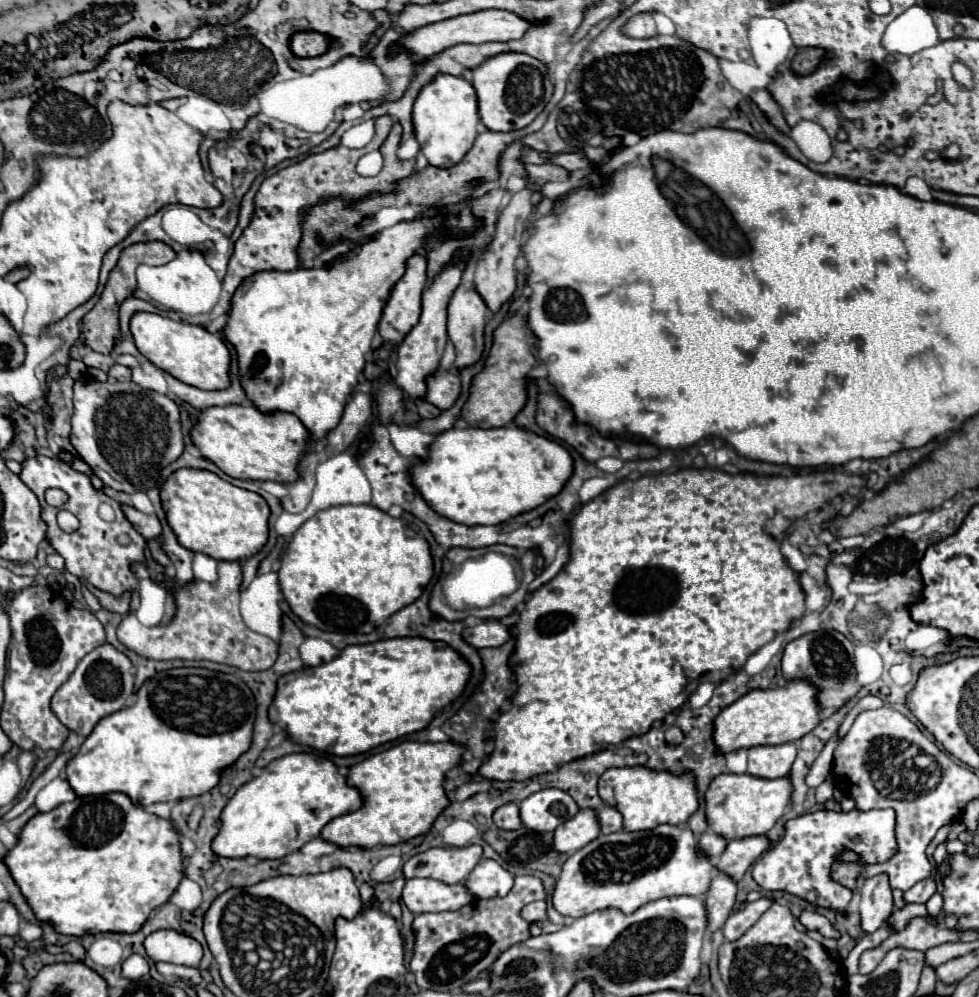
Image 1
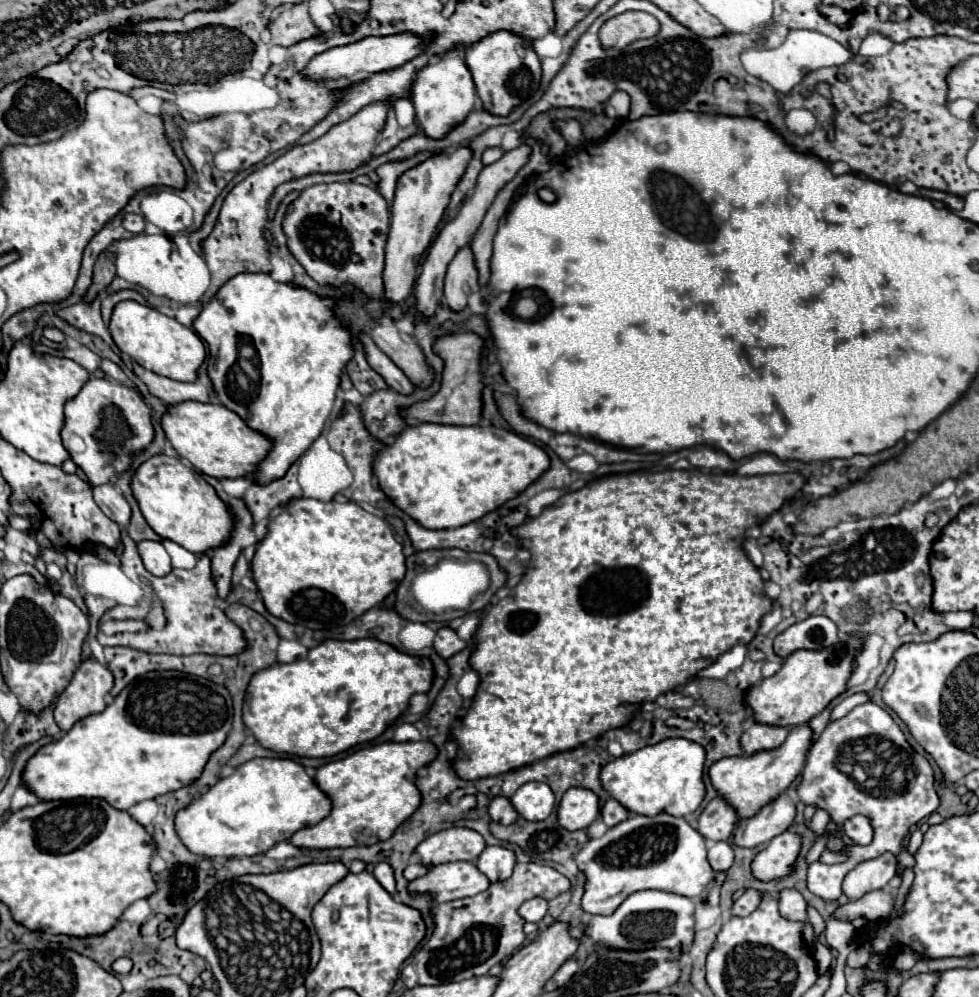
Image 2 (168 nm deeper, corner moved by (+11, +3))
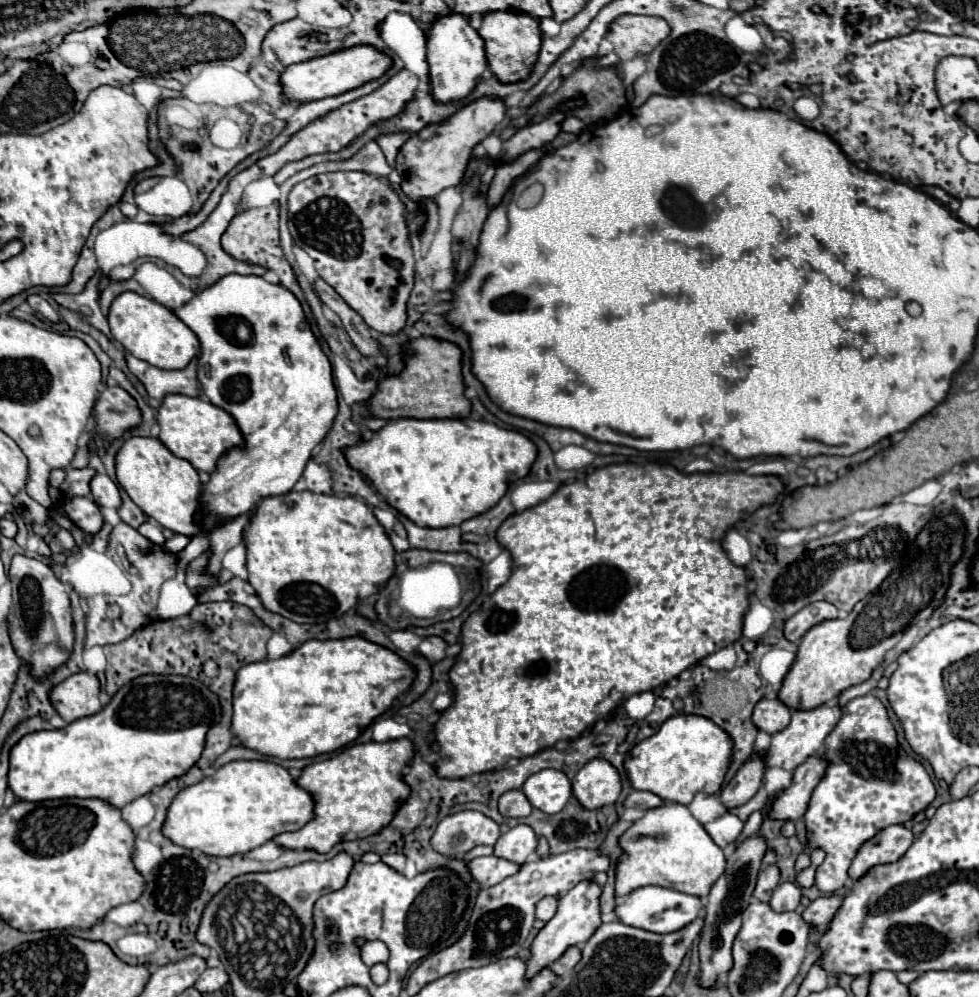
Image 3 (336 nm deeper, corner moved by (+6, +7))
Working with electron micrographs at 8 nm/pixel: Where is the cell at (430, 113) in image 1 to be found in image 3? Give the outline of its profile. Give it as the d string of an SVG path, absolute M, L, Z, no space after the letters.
M463 14L441 16L431 24L427 36L427 62L429 62L433 98L441 98L441 102L451 102L453 98L465 98L465 94L473 90L473 82L477 82L477 78L481 78L487 68L485 42L479 36L479 32L471 26L467 16Z

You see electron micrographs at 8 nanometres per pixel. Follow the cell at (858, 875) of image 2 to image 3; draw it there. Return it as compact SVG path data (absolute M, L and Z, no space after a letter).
M893 824L877 830L877 834L867 842L863 842L861 848L857 850L849 868L851 880L861 878L869 868L877 864L897 862L909 850L911 844L913 844L913 832L903 824Z

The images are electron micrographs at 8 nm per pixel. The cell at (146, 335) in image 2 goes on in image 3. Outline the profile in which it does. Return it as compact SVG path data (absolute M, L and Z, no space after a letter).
M135 292L119 294L109 308L107 320L113 338L121 342L129 354L153 366L161 366L163 370L179 370L181 366L187 366L199 352L197 336L189 330L189 326L185 326L169 308L147 296Z

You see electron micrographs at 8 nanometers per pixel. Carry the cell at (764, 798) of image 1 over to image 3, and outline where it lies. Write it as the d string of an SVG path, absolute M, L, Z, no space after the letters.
M823 704L811 710L795 710L791 716L791 722L785 730L775 732L771 738L771 746L769 750L769 768L771 766L781 766L789 772L793 772L801 762L805 762L805 758L809 758L811 754L817 754L827 738L827 734L835 728L835 724L841 718L841 708L837 704Z

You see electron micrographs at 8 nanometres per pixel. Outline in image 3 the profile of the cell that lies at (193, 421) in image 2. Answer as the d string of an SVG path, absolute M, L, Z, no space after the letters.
M167 394L157 410L157 424L161 428L159 440L169 448L177 458L187 460L197 472L211 474L217 466L217 458L233 446L241 446L241 432L237 424L225 410L213 406L205 398L191 398L183 394Z

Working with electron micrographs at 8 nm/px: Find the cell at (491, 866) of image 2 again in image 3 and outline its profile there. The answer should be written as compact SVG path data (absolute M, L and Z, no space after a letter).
M517 824L509 832L501 834L495 844L495 856L509 858L511 862L527 862L527 858L535 852L539 836L527 824Z

